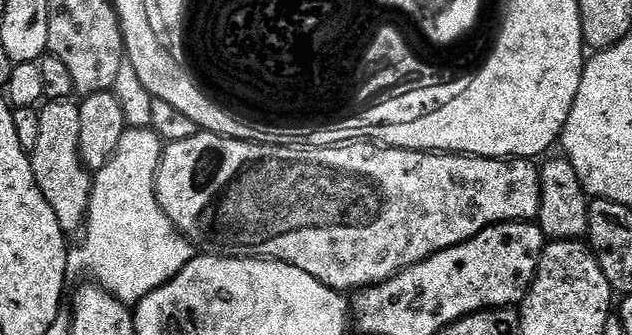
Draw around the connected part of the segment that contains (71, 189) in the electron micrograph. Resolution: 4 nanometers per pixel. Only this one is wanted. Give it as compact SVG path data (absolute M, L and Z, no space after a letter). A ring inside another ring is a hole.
M51 100L39 110L39 119L41 132L37 136L37 148L30 151L33 176L37 180L37 188L41 188L45 200L49 200L49 208L57 212L57 224L61 224L64 234L71 236L74 235L75 229L78 231L84 225L87 206L91 203L93 181L79 155L81 140L79 108L71 100Z

